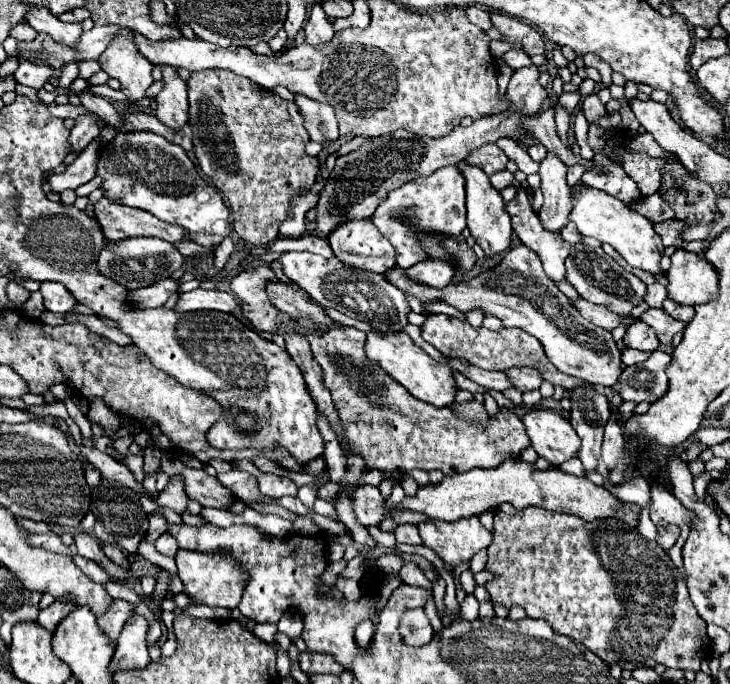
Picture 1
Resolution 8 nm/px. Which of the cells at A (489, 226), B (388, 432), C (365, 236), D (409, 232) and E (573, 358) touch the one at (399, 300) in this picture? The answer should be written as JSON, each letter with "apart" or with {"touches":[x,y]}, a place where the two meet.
{"A":"apart","B":{"touches":[301,287]},"C":{"touches":[357,267]},"D":"apart","E":{"touches":[393,284]}}

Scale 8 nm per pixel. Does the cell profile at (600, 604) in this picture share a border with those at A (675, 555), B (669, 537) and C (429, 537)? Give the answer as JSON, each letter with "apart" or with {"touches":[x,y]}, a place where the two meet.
{"A":{"touches":[675,566]},"B":{"touches":[660,546]},"C":{"touches":[491,540]}}

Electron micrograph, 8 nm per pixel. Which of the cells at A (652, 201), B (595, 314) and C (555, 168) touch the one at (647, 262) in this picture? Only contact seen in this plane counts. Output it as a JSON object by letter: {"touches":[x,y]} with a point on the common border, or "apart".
{"A":{"touches":[639,213]},"B":"apart","C":{"touches":[571,208]}}

